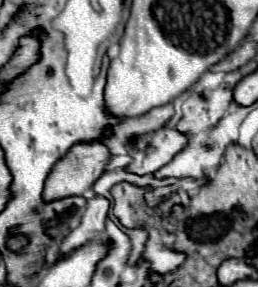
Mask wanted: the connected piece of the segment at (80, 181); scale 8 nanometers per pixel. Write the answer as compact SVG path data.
M100 143L72 147L68 157L58 161L56 169L48 175L44 199L52 201L68 195L82 195L104 173L108 159L110 153Z

